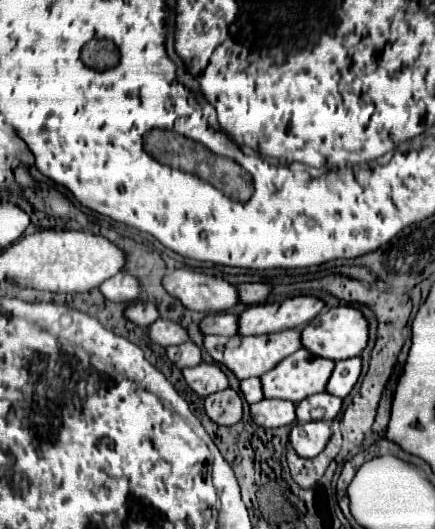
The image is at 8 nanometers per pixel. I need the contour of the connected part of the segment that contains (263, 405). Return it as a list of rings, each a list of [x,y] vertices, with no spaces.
[[[262,399],[260,403],[250,405],[250,415],[252,421],[264,429],[276,429],[296,421],[294,403],[280,399]]]

